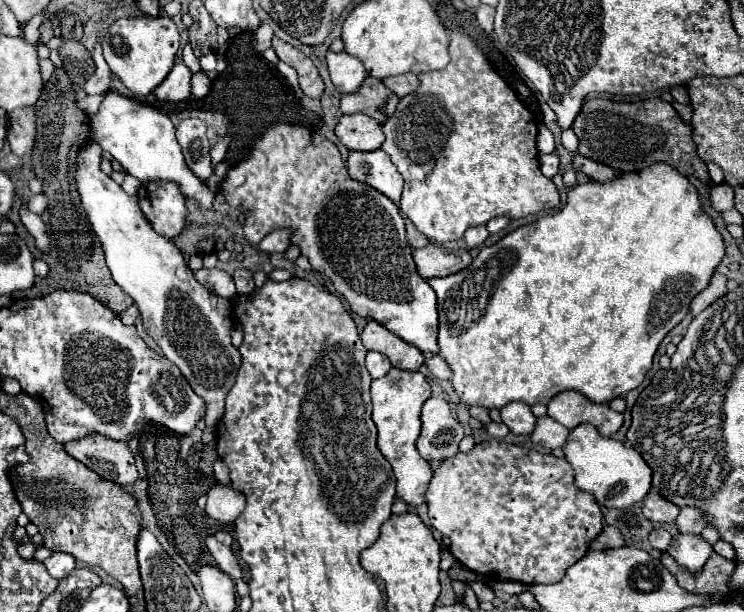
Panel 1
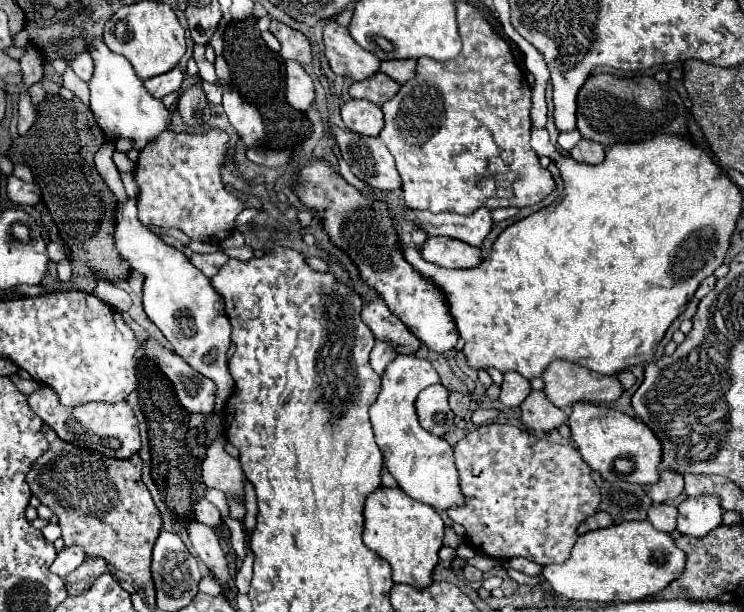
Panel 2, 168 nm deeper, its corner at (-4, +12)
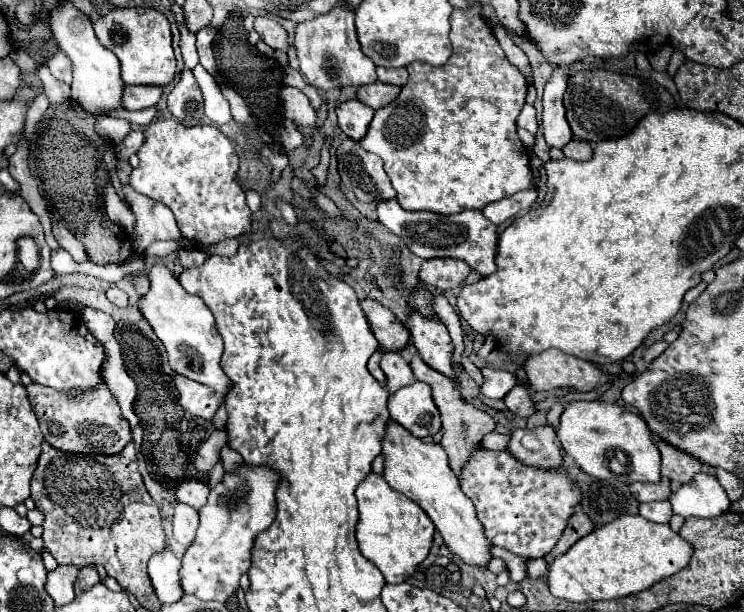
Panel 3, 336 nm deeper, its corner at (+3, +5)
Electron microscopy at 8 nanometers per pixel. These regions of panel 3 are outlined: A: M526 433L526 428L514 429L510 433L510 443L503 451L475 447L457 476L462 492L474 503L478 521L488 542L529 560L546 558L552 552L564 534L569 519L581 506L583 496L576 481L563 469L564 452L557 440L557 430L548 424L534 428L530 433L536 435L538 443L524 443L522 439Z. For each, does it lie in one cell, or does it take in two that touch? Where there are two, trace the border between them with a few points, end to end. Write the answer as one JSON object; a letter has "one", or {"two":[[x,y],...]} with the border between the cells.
{"A":{"two":[[507,447],[517,458],[532,466],[562,468]]}}

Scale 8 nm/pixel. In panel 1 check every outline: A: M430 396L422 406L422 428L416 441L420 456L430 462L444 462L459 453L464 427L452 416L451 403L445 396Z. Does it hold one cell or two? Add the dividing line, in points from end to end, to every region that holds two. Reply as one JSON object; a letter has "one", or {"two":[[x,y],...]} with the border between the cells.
{"A":"one"}

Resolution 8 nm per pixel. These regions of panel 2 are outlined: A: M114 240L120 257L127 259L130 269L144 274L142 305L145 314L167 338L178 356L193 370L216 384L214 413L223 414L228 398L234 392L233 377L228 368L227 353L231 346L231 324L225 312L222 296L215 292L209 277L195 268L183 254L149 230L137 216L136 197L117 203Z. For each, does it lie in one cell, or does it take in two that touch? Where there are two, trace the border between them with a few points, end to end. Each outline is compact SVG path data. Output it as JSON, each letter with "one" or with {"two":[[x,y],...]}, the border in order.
{"A":"one"}

